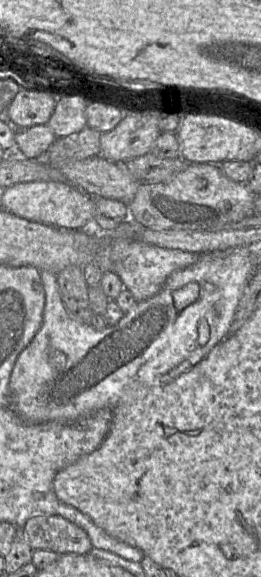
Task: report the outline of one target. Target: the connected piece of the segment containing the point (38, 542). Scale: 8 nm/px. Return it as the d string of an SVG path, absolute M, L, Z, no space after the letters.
M38 515L23 527L33 550L44 549L62 554L87 554L93 548L87 533L57 515Z

